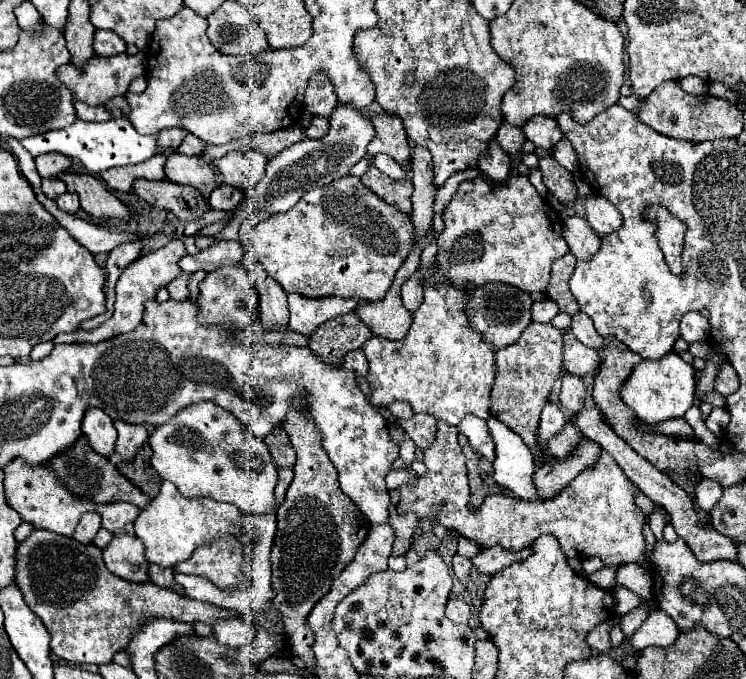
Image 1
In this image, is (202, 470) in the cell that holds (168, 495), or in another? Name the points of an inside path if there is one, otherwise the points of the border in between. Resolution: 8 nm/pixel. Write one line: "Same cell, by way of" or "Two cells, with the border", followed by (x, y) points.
Two cells, with the border (162, 481), (169, 481), (175, 484), (184, 497), (213, 498), (213, 500), (219, 502), (238, 506), (247, 516)

